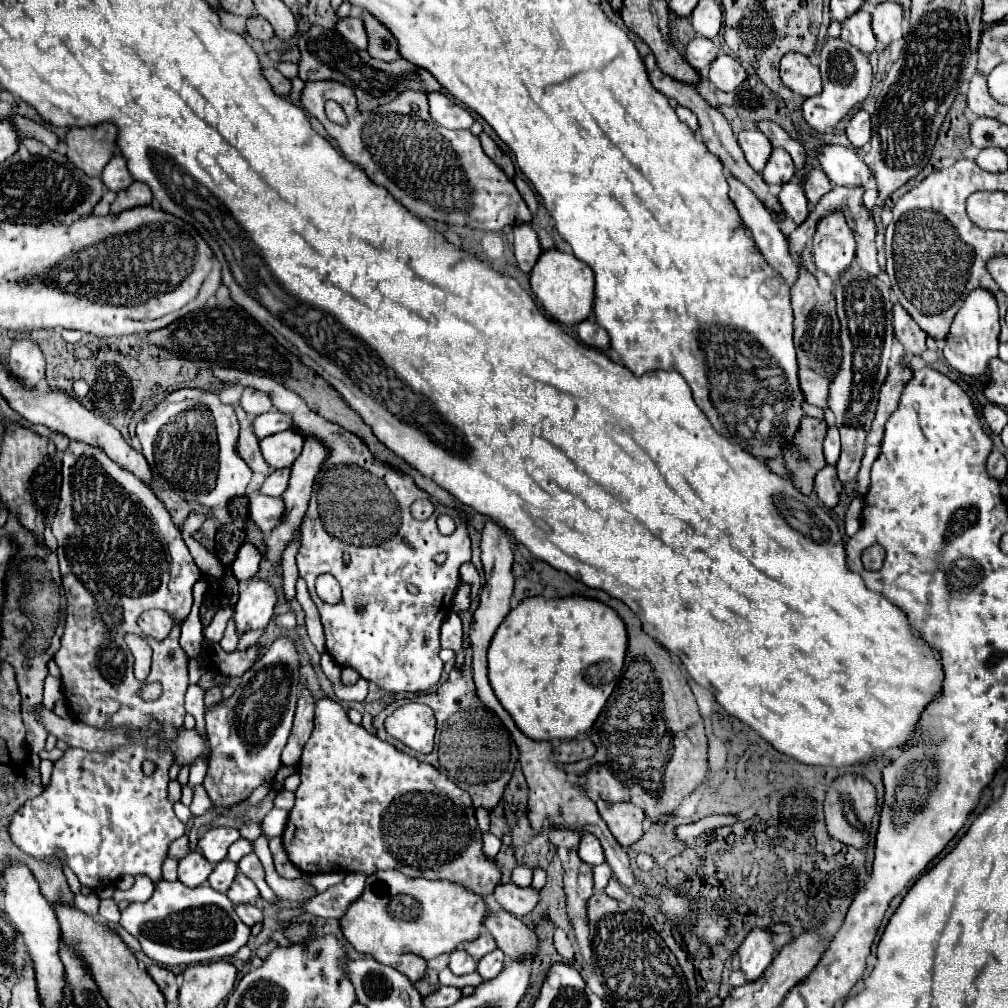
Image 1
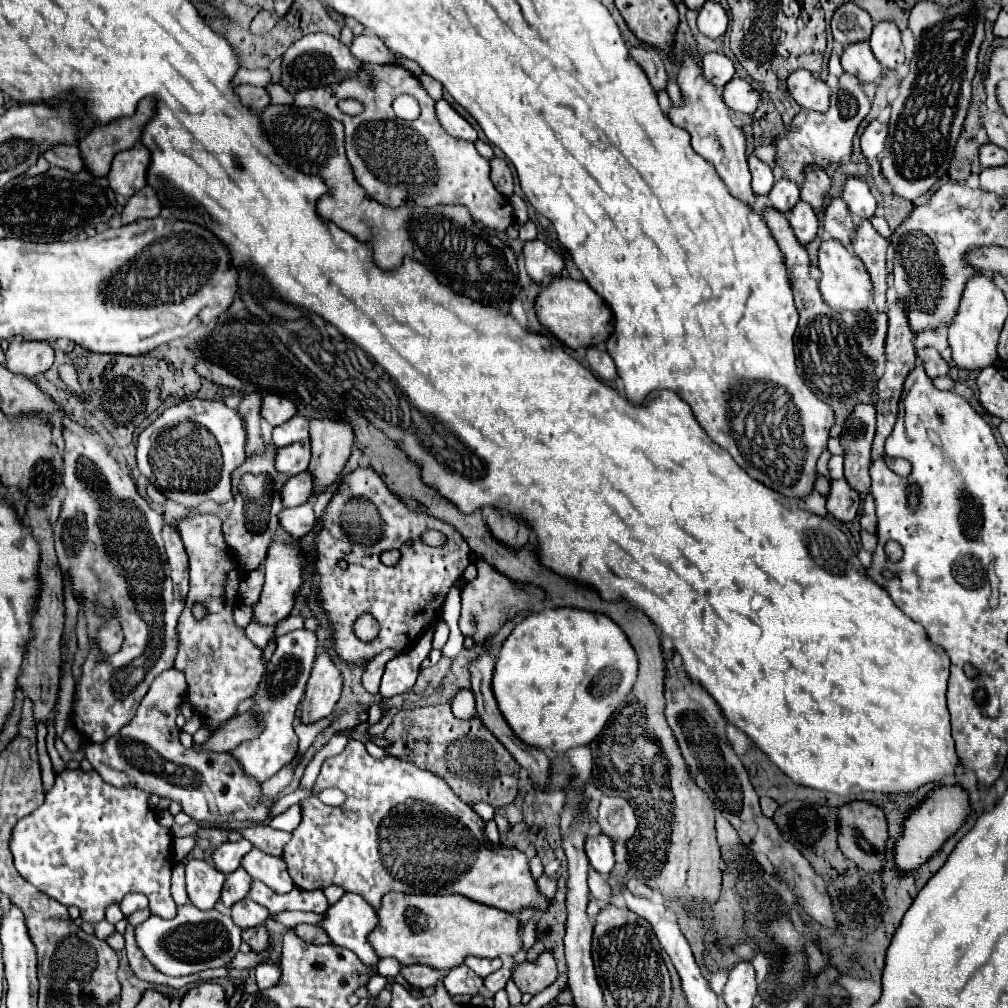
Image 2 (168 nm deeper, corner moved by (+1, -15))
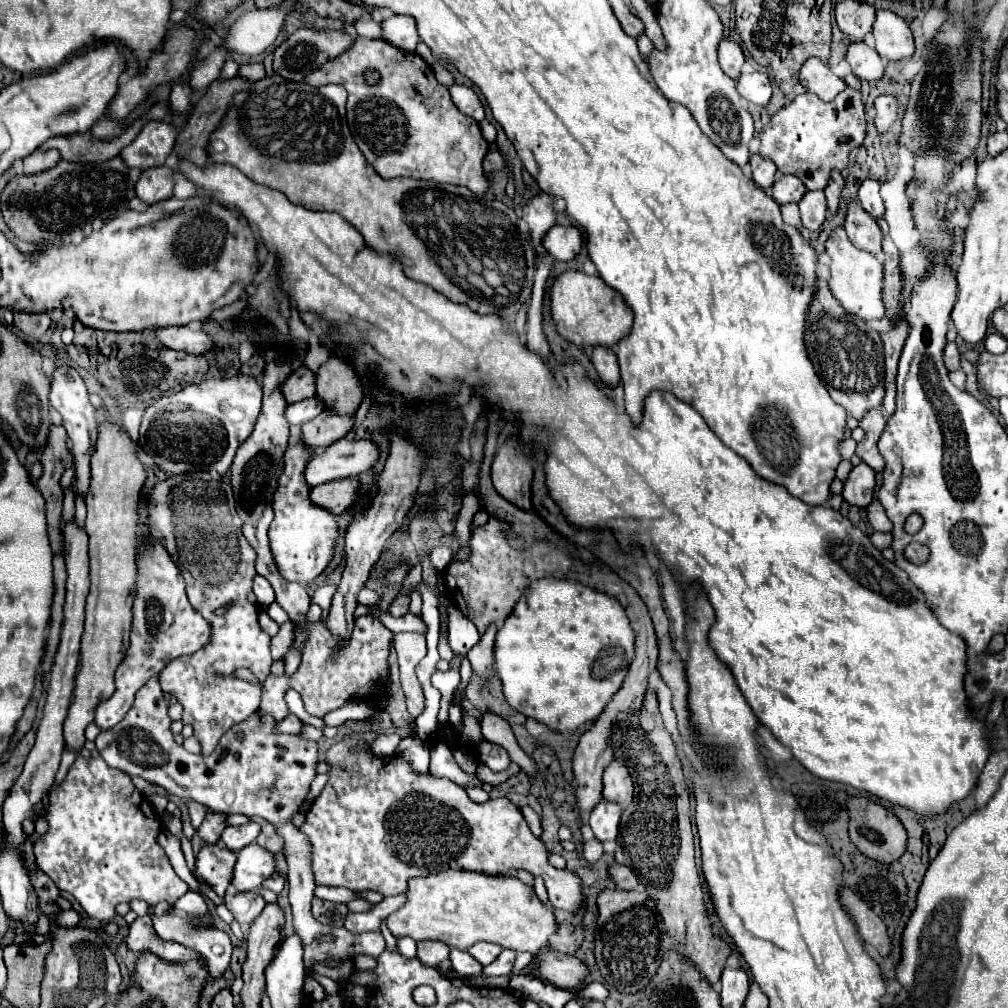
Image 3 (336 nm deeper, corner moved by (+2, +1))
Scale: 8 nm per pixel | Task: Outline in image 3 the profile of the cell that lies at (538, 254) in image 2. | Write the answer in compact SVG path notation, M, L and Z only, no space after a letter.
M554 226L546 234L546 250L556 260L572 260L576 254L580 254L584 236L576 226Z

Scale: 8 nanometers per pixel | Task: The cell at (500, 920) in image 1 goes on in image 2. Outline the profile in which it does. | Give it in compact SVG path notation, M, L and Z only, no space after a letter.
M543 952L537 956L535 962L513 962L511 966L511 980L517 984L521 992L541 992L549 984L553 984L557 978L557 968L555 968L555 958L551 952Z

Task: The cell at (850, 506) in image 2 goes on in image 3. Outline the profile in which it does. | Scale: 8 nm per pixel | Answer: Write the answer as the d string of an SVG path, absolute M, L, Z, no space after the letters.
M858 464L852 472L850 478L844 482L844 500L854 506L868 506L872 502L876 486L876 472L868 464Z

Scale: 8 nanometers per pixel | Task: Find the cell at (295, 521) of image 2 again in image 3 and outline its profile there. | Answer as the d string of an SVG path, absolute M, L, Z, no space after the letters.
M354 478L344 480L332 480L326 484L320 484L312 488L312 496L316 504L322 504L324 508L330 508L334 514L344 514L360 496L360 482Z

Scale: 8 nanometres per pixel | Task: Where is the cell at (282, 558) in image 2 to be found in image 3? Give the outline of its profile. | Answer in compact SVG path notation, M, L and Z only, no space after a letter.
M300 440L292 442L284 452L284 470L278 480L278 488L274 492L274 520L270 524L270 548L274 554L274 560L278 564L280 574L286 580L304 580L304 584L310 584L316 580L326 566L330 564L334 556L334 542L340 534L340 524L336 520L336 514L330 510L314 504L310 500L310 486L304 480L304 470L310 460L310 448L302 444Z

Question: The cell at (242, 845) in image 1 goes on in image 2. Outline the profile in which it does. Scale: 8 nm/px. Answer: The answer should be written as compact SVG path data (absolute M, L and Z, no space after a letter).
M251 848L251 852L247 852L243 856L241 866L247 872L251 872L251 876L255 880L265 882L271 890L275 890L279 894L287 894L295 888L281 856L269 856L259 848Z

